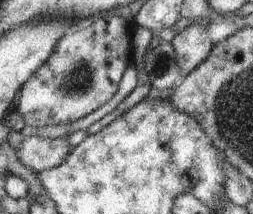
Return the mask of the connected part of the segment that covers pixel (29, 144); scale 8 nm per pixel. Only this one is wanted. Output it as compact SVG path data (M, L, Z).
M32 135L25 137L17 157L24 166L41 173L61 165L73 148L68 143L68 136L50 139Z

